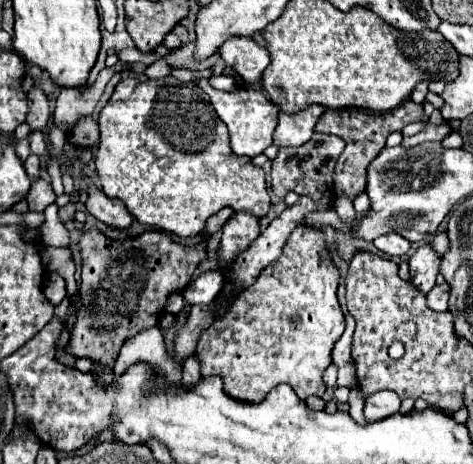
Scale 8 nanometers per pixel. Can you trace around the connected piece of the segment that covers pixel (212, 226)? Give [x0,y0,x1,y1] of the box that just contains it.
[206,208,234,234]

